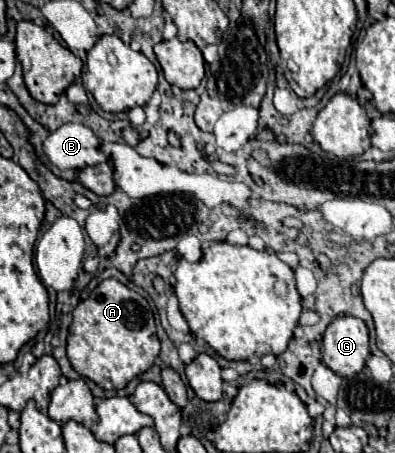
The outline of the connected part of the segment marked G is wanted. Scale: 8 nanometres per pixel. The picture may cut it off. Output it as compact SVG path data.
M334 318L322 338L322 362L338 376L354 376L364 368L368 350L368 328L360 318Z

